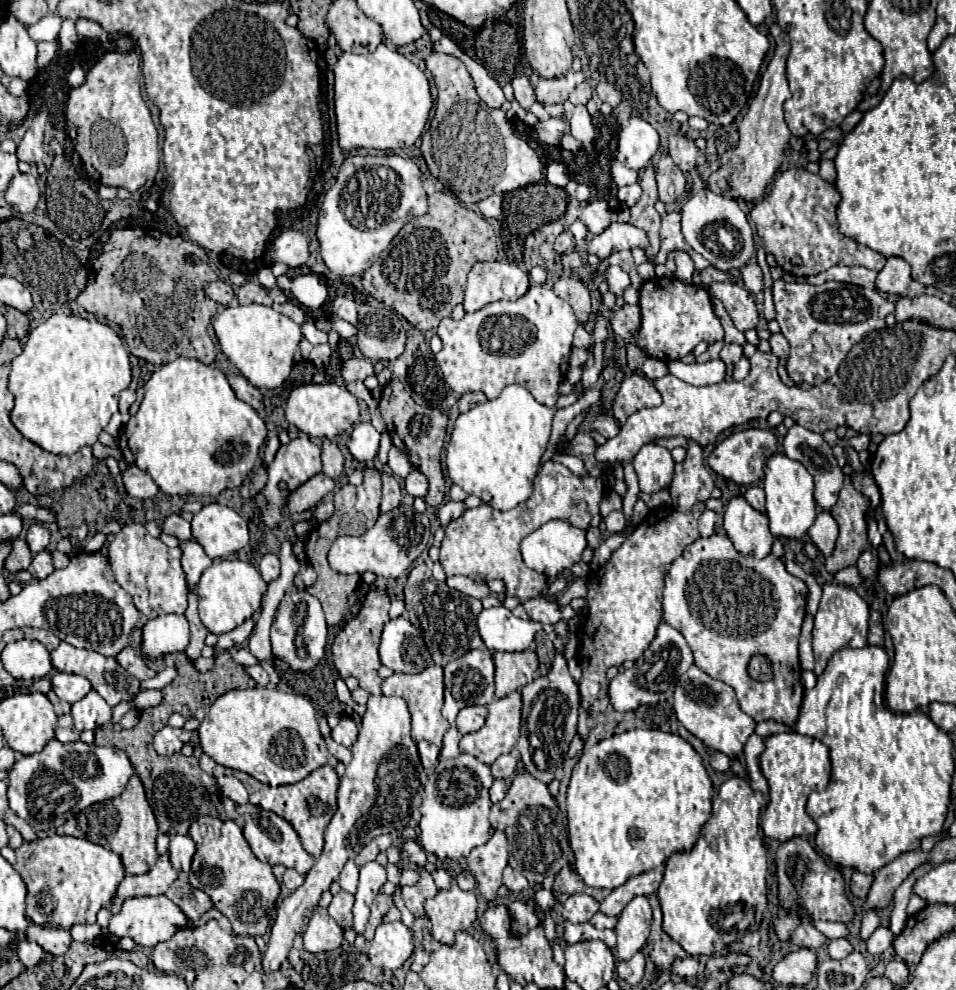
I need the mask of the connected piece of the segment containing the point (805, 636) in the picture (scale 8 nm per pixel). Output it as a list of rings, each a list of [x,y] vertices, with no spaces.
[[[812,614],[804,618],[802,634],[800,634],[800,664],[804,670],[814,668],[814,656],[812,656]]]

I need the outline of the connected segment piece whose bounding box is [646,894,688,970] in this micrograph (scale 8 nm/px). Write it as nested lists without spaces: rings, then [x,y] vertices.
[[[656,894],[648,896],[650,900],[650,906],[654,910],[654,918],[652,918],[652,932],[650,932],[650,938],[646,942],[646,948],[648,948],[648,956],[650,960],[654,962],[656,970],[664,970],[668,968],[674,960],[682,960],[686,958],[688,954],[684,952],[684,948],[680,944],[676,944],[664,930],[662,930],[662,910],[660,910],[660,904],[658,904],[658,898]]]

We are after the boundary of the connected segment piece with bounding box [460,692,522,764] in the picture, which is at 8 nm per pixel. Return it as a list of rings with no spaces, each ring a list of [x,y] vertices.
[[[518,692],[490,702],[486,724],[478,732],[462,736],[460,752],[476,756],[484,764],[512,752],[520,738],[520,708],[522,696]]]

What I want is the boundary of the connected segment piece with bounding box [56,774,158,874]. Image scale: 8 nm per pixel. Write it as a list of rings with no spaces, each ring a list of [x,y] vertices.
[[[136,774],[130,776],[126,790],[120,796],[88,806],[78,816],[70,818],[64,826],[60,826],[56,832],[76,836],[76,838],[86,838],[94,844],[110,848],[112,852],[120,854],[126,874],[144,874],[158,860],[158,852],[156,852],[158,824],[156,824],[156,818],[154,818],[154,812],[152,812],[148,800],[146,800],[142,782]]]

